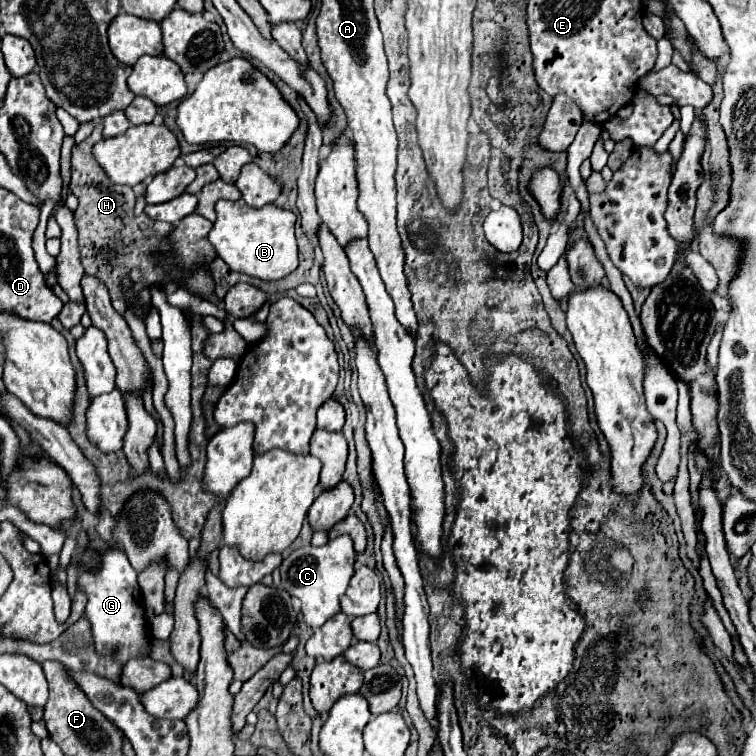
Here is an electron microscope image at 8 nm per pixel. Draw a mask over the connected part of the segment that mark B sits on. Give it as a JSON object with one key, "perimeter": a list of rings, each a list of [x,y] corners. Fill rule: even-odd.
{"perimeter":[[[242,199],[216,203],[216,221],[208,233],[208,241],[214,245],[216,253],[226,261],[232,271],[246,273],[264,281],[276,281],[286,277],[298,267],[298,247],[294,237],[296,215],[288,209],[276,205],[264,205],[260,209],[250,209]]]}

